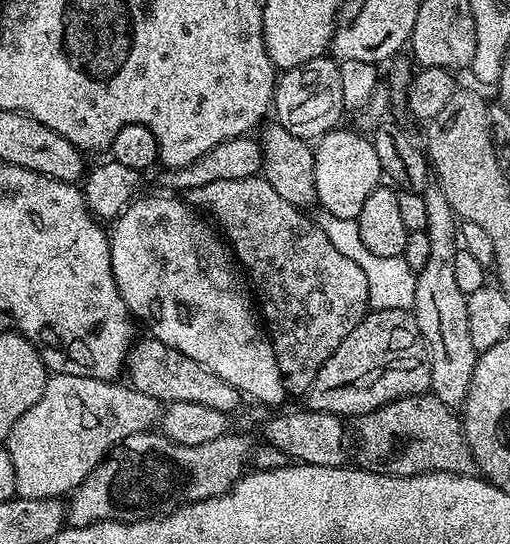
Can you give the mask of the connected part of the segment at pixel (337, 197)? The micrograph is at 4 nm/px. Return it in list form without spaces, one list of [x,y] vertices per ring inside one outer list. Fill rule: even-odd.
[[[338,127],[319,138],[313,153],[316,204],[339,219],[356,221],[363,211],[363,203],[367,203],[367,195],[383,181],[379,155],[375,155],[372,140],[366,134],[364,137],[361,133]]]

